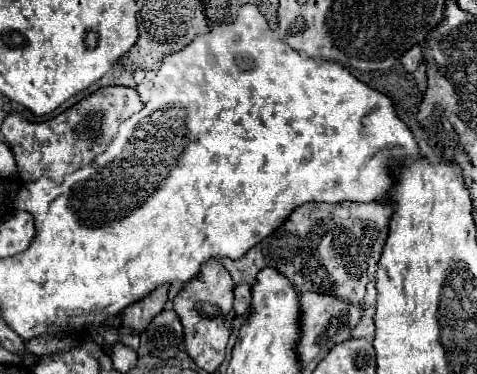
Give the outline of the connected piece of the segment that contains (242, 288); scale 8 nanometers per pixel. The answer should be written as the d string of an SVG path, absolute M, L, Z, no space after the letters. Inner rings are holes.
M239 284L235 288L235 302L233 302L233 310L235 310L235 316L241 316L247 312L251 304L251 286L249 284Z

